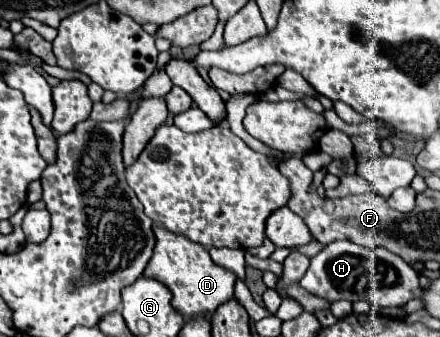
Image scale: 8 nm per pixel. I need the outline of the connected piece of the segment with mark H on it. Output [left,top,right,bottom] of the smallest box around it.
[300,241,420,309]

